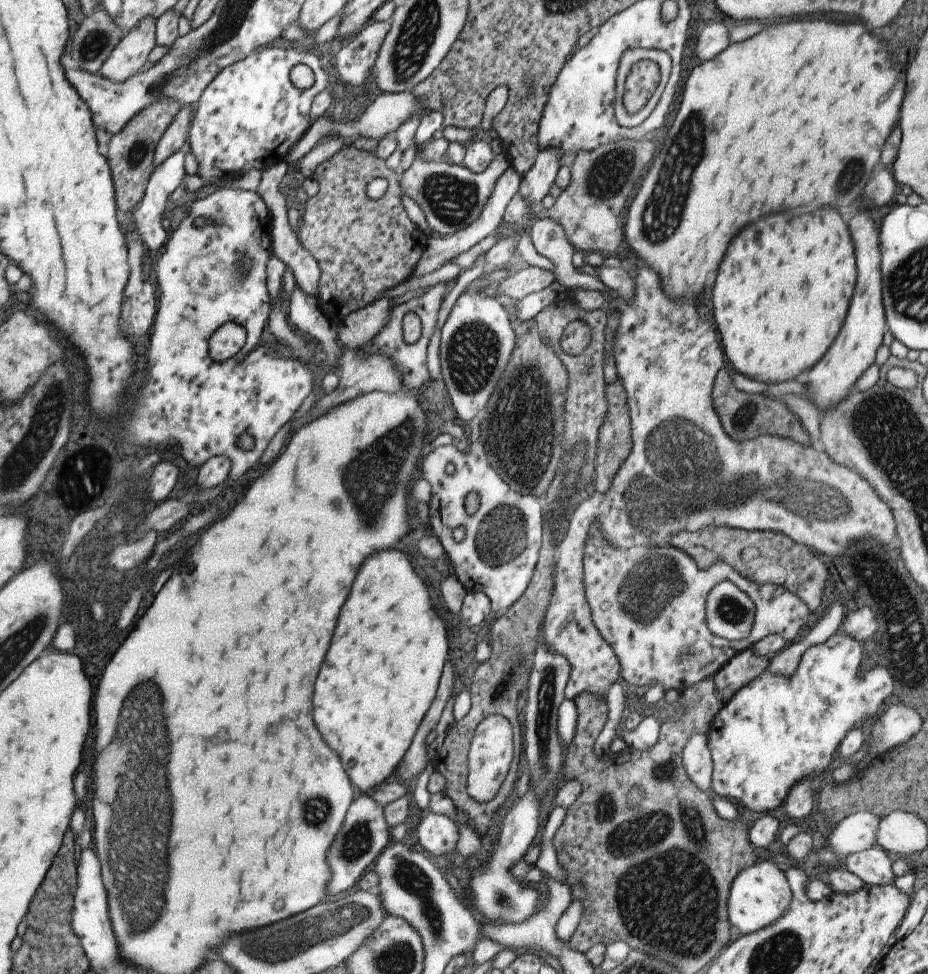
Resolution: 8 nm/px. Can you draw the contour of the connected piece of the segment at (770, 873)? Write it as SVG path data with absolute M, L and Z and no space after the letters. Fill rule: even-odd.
M768 861L757 862L736 876L728 897L728 918L742 935L749 935L774 924L790 906L792 892L784 871Z

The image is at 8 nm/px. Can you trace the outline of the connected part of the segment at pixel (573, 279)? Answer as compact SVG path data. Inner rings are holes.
M540 218L528 228L532 244L538 254L546 256L555 266L555 280L570 290L598 290L604 292L607 286L596 277L578 272L575 263L576 250L566 238L564 228L552 218Z

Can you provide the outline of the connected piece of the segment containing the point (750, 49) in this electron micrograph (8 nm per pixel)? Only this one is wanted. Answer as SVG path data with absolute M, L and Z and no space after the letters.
M790 20L782 24L774 24L764 28L760 34L752 36L744 42L730 43L730 46L710 60L698 64L690 72L684 88L680 108L676 112L676 118L668 132L668 138L664 140L662 150L654 158L648 176L642 182L642 188L638 190L636 198L632 200L626 216L624 226L624 238L634 248L638 259L643 260L650 270L660 274L662 290L674 298L674 300L691 299L704 288L708 272L714 272L732 240L732 236L746 224L756 222L760 216L770 212L790 212L790 214L808 214L814 212L820 206L850 206L858 201L859 197L874 172L874 168L880 165L882 148L898 124L900 108L906 92L906 74L894 72L894 64L888 56L888 50L884 44L878 44L878 38L870 34L870 30L862 22L832 22L832 20Z

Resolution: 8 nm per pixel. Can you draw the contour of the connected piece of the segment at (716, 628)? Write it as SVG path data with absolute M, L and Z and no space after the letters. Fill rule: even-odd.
M730 581L714 586L706 599L706 622L714 636L742 640L754 624L754 603Z

